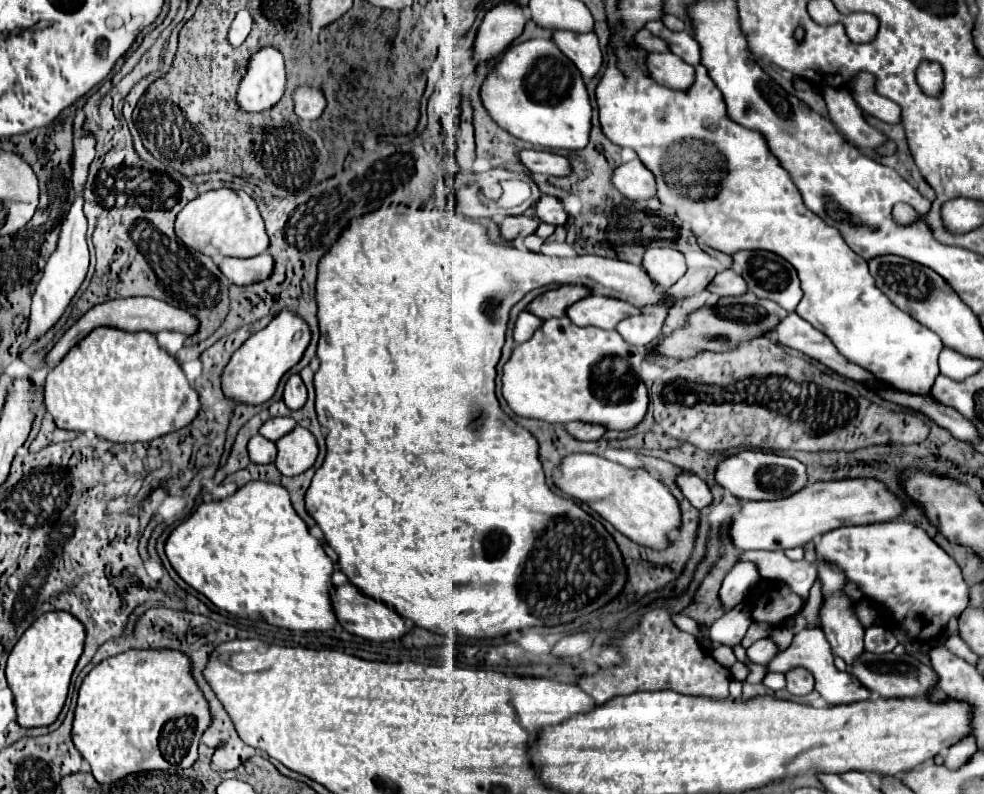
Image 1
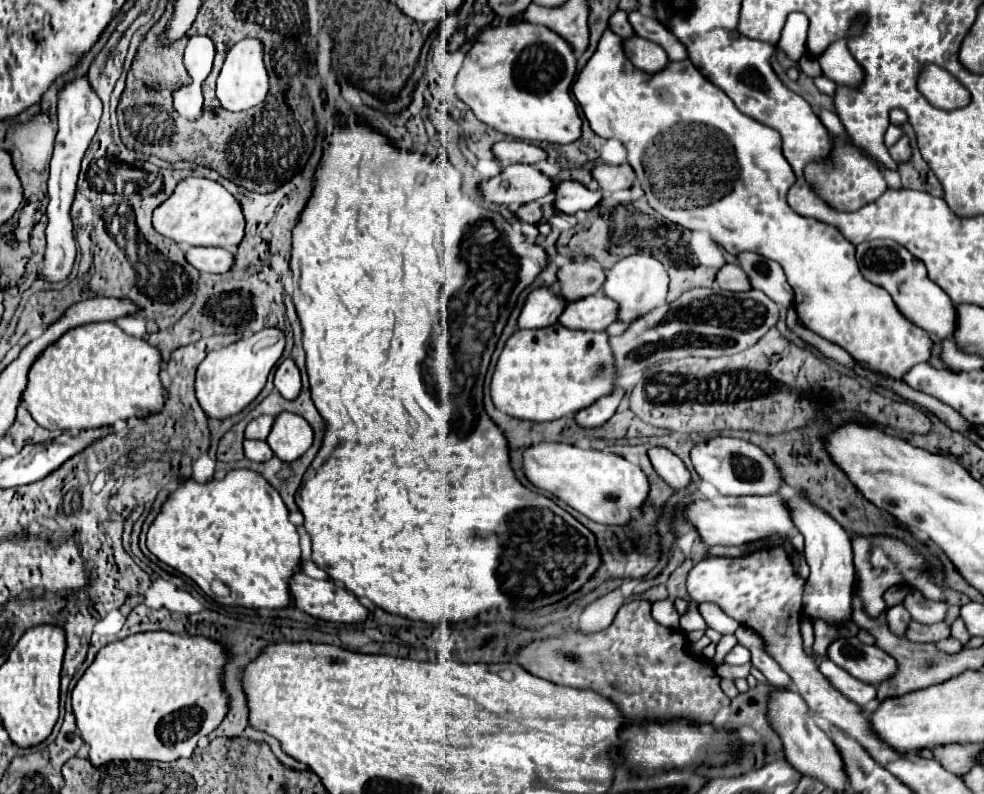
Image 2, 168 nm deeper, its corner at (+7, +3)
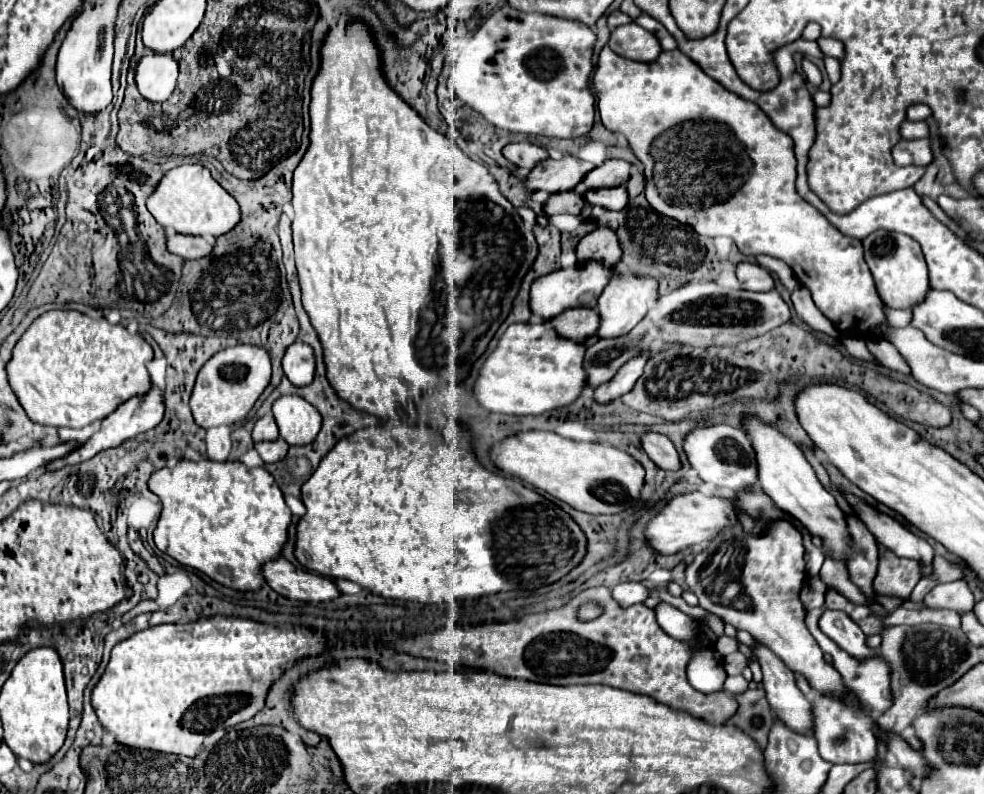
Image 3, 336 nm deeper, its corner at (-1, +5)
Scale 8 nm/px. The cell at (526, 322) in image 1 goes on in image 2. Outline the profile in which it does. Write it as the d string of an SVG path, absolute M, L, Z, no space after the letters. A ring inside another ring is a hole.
M537 288L525 300L519 316L519 328L545 328L549 324L555 324L563 308L565 302L555 290Z

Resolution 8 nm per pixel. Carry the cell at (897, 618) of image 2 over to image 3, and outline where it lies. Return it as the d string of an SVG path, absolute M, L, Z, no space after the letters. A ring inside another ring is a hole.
M935 554L933 556L933 566L931 566L931 574L921 578L919 584L915 586L915 590L911 592L911 602L921 602L925 598L925 594L929 590L933 590L937 584L945 584L945 582L955 582L965 578L965 572L959 564L955 564L953 560Z

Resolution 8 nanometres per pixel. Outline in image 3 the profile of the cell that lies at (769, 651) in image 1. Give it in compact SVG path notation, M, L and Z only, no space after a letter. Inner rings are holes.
M735 652L735 654L725 656L725 672L727 672L729 676L741 674L745 666L747 666L747 658L745 658L741 652Z

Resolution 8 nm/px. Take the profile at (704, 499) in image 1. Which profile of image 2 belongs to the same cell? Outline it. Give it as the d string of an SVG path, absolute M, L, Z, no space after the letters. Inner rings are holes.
M649 448L649 458L655 468L655 472L673 488L673 490L685 490L691 484L691 474L673 452L667 448Z

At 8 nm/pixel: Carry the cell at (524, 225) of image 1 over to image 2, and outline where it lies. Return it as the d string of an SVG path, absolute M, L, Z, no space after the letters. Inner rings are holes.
M529 202L529 204L523 204L519 210L517 210L517 218L521 222L527 222L527 224L541 224L541 222L547 222L547 218L555 214L553 210L553 204L539 204L539 202Z

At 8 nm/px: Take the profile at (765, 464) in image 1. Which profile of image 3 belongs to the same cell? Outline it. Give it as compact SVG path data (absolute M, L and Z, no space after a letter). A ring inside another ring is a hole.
M729 424L697 426L685 436L683 450L687 454L691 468L695 468L699 472L699 478L707 484L713 484L715 488L719 488L723 492L737 494L737 490L757 484L755 454L753 454L753 448L749 446L749 438L739 428L733 428Z

